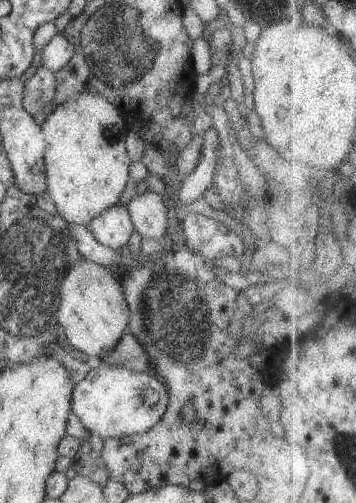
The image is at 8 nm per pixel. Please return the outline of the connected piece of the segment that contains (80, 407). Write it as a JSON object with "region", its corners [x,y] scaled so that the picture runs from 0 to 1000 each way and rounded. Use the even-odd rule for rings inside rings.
{"region":[[[340,728],[253,734],[199,777],[202,817],[244,861],[272,863],[287,873],[419,857],[455,831],[469,799],[469,771],[433,742],[376,740]]]}

